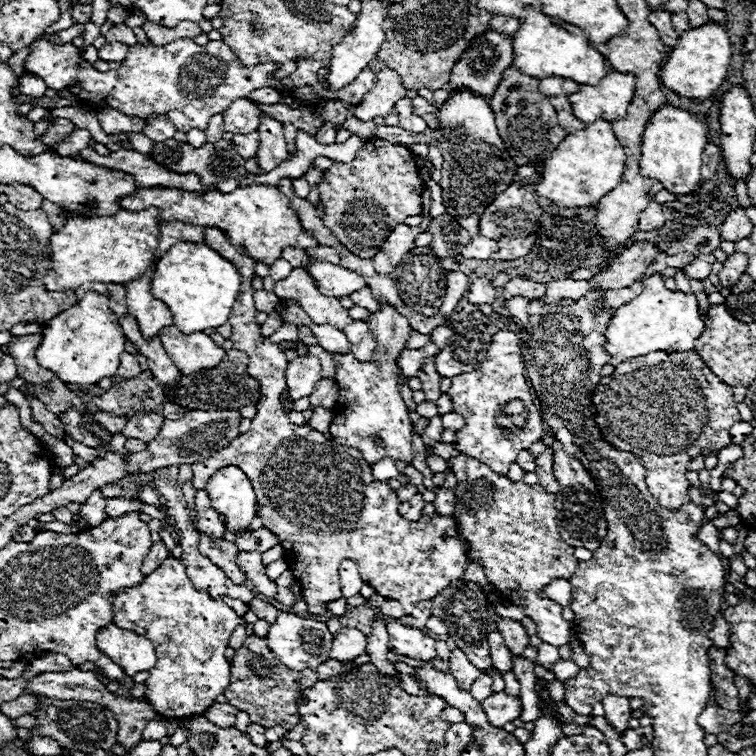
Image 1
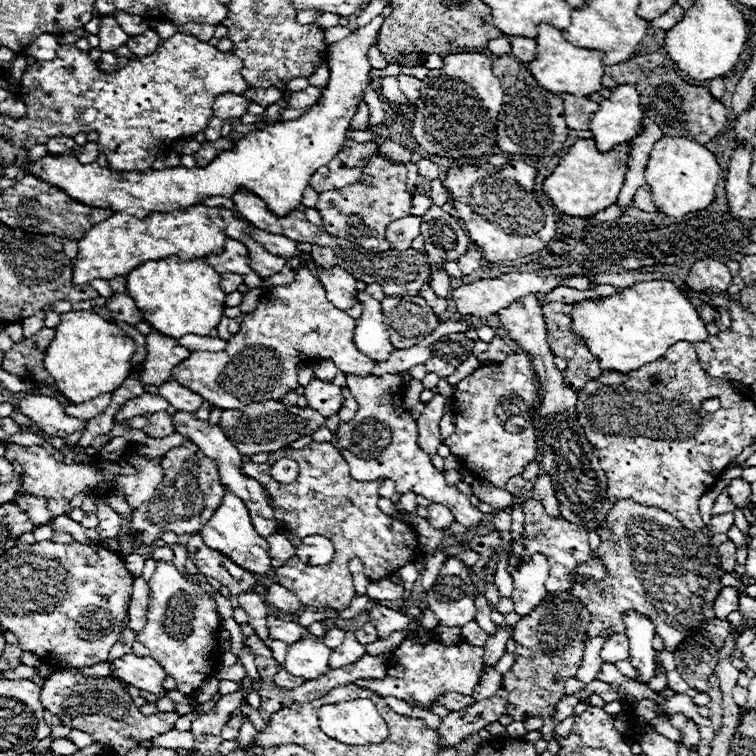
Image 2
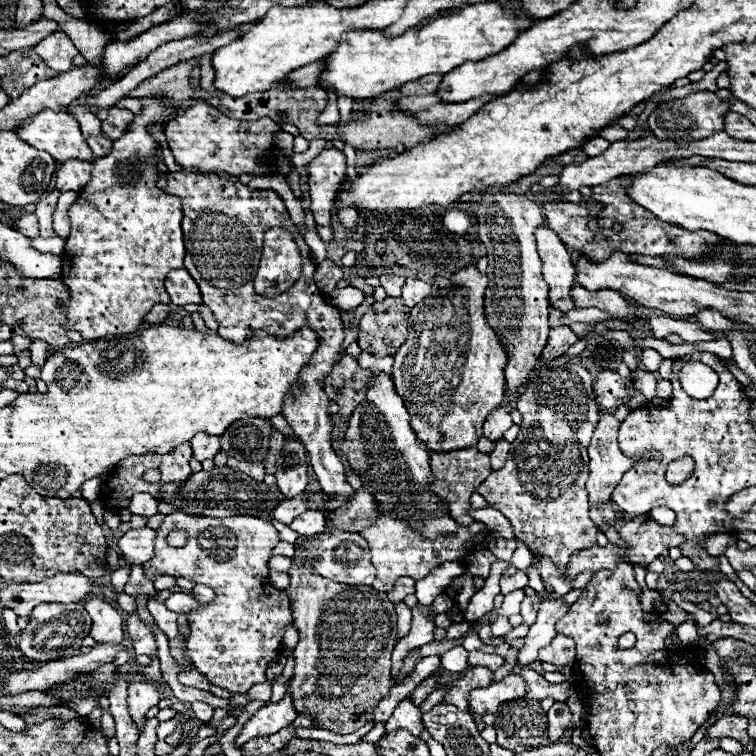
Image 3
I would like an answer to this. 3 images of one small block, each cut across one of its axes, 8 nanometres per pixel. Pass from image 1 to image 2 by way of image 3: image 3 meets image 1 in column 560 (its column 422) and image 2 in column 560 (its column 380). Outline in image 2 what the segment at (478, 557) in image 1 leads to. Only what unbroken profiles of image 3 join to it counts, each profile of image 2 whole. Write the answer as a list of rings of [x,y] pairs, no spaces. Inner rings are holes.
[[[528,498],[524,502],[524,536],[522,536],[522,544],[524,544],[524,554],[520,556],[520,562],[528,562],[532,558],[532,554],[540,552],[548,558],[548,564],[550,564],[550,576],[545,583],[546,590],[548,592],[566,591],[572,582],[574,582],[574,576],[570,576],[570,572],[582,564],[582,562],[588,562],[590,558],[594,558],[594,552],[588,544],[588,530],[586,528],[580,528],[576,524],[570,524],[568,520],[564,520],[562,516],[548,516],[544,512],[544,506],[534,500],[534,498]]]

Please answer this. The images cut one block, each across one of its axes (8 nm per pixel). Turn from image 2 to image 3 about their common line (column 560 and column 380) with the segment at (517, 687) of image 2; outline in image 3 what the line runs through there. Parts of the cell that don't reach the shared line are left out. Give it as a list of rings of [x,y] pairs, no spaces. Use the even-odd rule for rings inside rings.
[[[296,552],[292,556],[290,586],[286,588],[292,596],[292,614],[294,626],[300,632],[300,642],[294,648],[294,676],[286,682],[288,692],[292,694],[292,702],[298,714],[308,714],[314,720],[316,728],[332,730],[336,734],[352,734],[362,728],[374,716],[374,706],[378,700],[388,694],[392,686],[390,680],[390,656],[396,644],[396,610],[394,604],[386,598],[386,592],[376,592],[370,588],[352,588],[344,584],[336,584],[332,580],[324,580],[314,572],[314,556],[304,556]]]

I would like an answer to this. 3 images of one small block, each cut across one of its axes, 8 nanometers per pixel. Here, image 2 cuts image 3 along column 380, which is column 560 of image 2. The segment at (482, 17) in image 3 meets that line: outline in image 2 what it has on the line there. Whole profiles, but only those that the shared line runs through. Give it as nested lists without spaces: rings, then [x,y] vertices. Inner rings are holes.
[[[538,24],[536,34],[536,56],[528,64],[528,70],[532,72],[534,80],[556,92],[556,94],[574,94],[574,96],[590,96],[602,88],[602,76],[604,76],[604,64],[602,64],[602,52],[600,50],[586,50],[568,44],[562,38],[562,32],[550,24]]]

